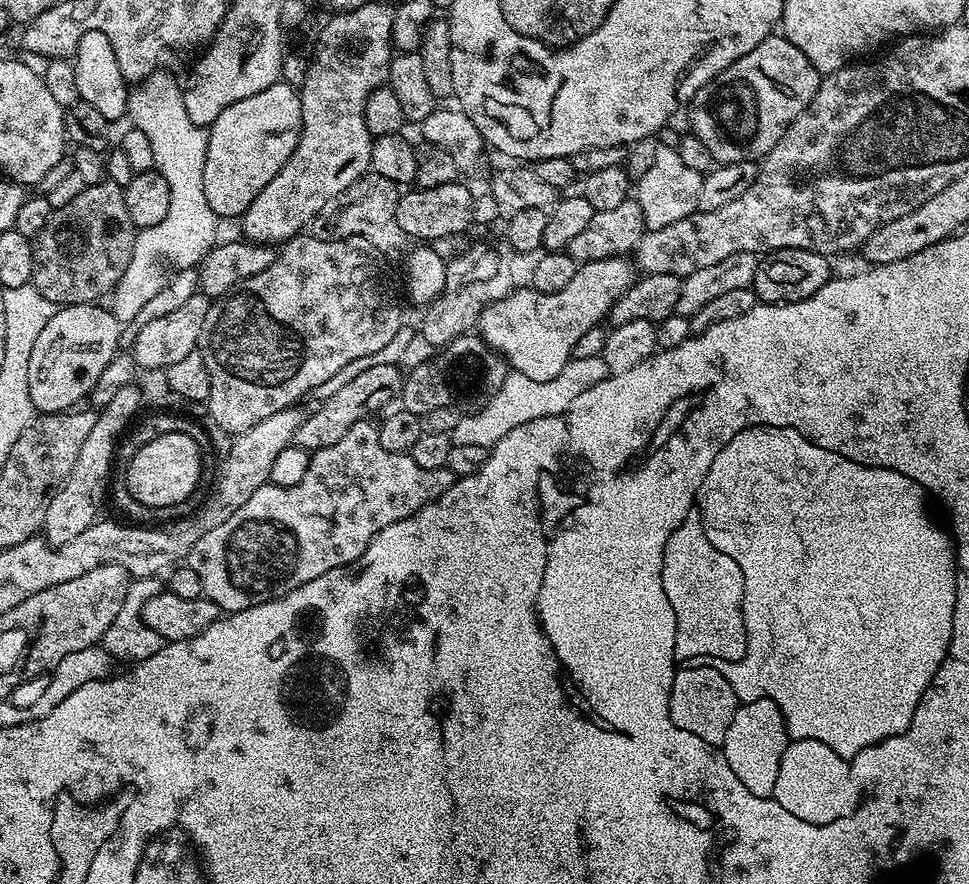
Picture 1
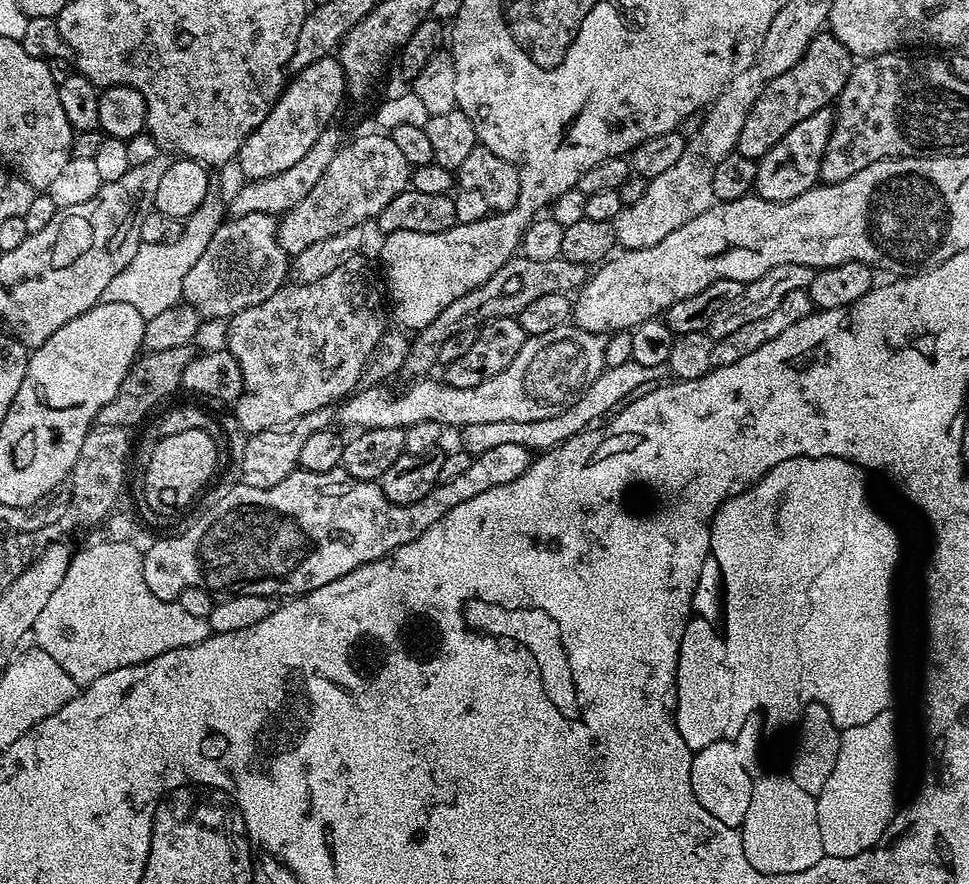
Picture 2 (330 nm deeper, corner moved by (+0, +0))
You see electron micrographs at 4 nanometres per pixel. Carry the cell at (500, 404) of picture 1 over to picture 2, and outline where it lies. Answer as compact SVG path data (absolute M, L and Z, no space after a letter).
M624 358L621 364L616 364L613 368L612 365L605 367L604 373L598 378L594 378L592 385L585 388L569 408L550 418L542 418L538 422L510 422L507 420L506 422L463 425L464 448L466 451L472 452L471 454L479 454L490 450L493 446L503 445L526 446L534 454L547 452L549 448L566 442L574 434L593 427L609 414L615 413L629 397L639 393L645 386L651 385L653 383L652 376L654 376L653 369L639 365L631 358Z

